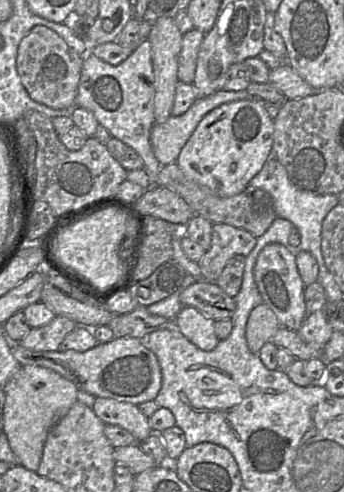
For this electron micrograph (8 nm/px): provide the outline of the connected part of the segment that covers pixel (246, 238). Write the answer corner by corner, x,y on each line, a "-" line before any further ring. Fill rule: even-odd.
214,223
210,248
198,262
202,279
216,282
227,261
236,255
246,257
254,248
256,241
257,238
245,229

